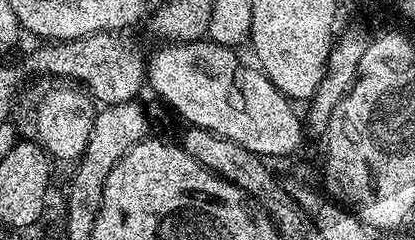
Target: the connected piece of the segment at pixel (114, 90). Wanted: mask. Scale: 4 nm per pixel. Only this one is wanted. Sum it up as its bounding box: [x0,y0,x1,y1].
[27,33,145,106]

